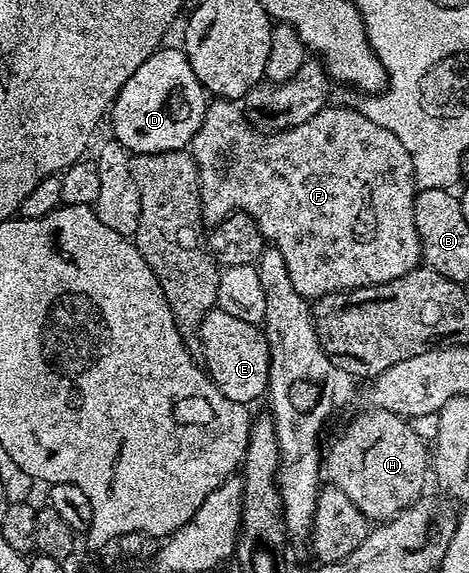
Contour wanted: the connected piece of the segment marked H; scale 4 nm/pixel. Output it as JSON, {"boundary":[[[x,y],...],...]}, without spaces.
{"boundary":[[[365,408],[365,411],[338,436],[333,447],[328,447],[323,458],[323,470],[332,485],[343,488],[356,506],[361,509],[363,516],[370,523],[380,524],[402,514],[406,508],[422,497],[425,490],[425,477],[431,474],[431,450],[419,435],[413,431],[414,423],[401,417],[395,412]]]}

